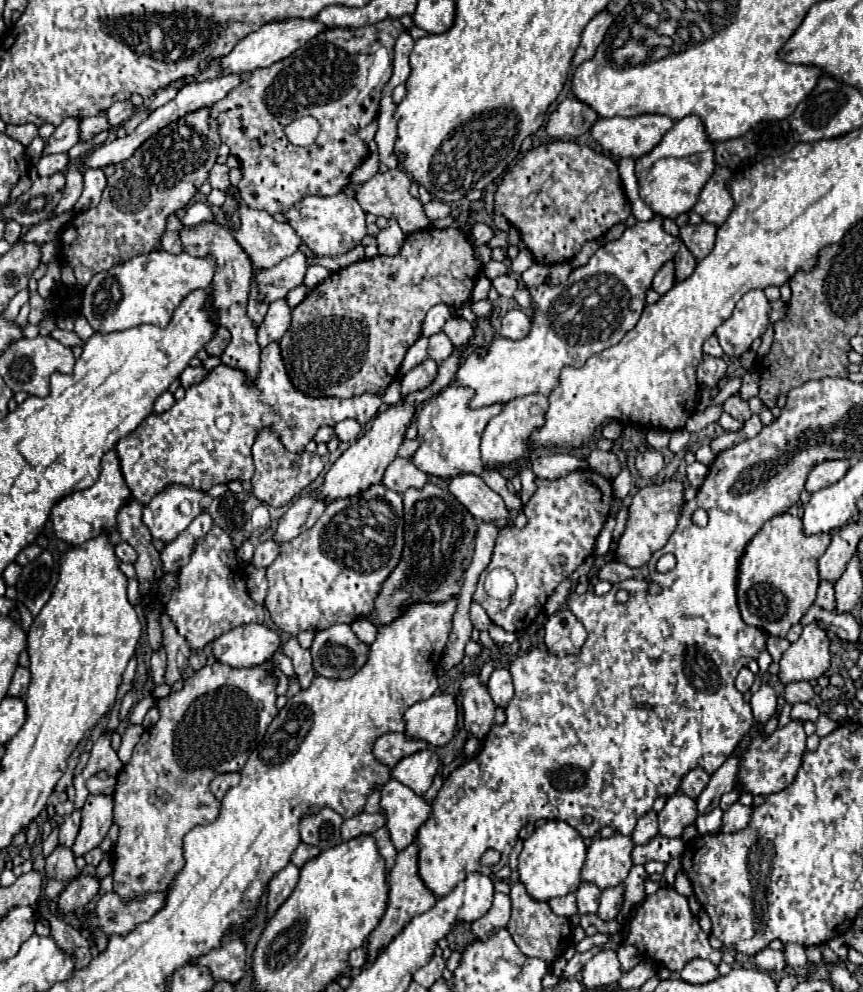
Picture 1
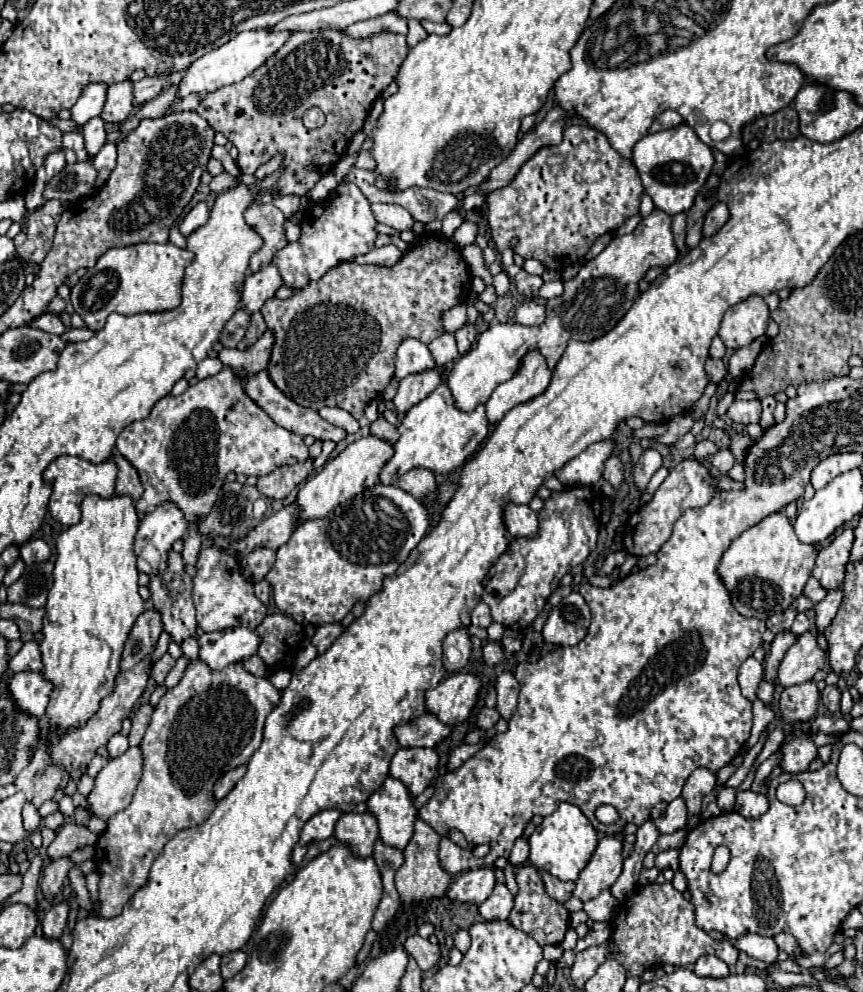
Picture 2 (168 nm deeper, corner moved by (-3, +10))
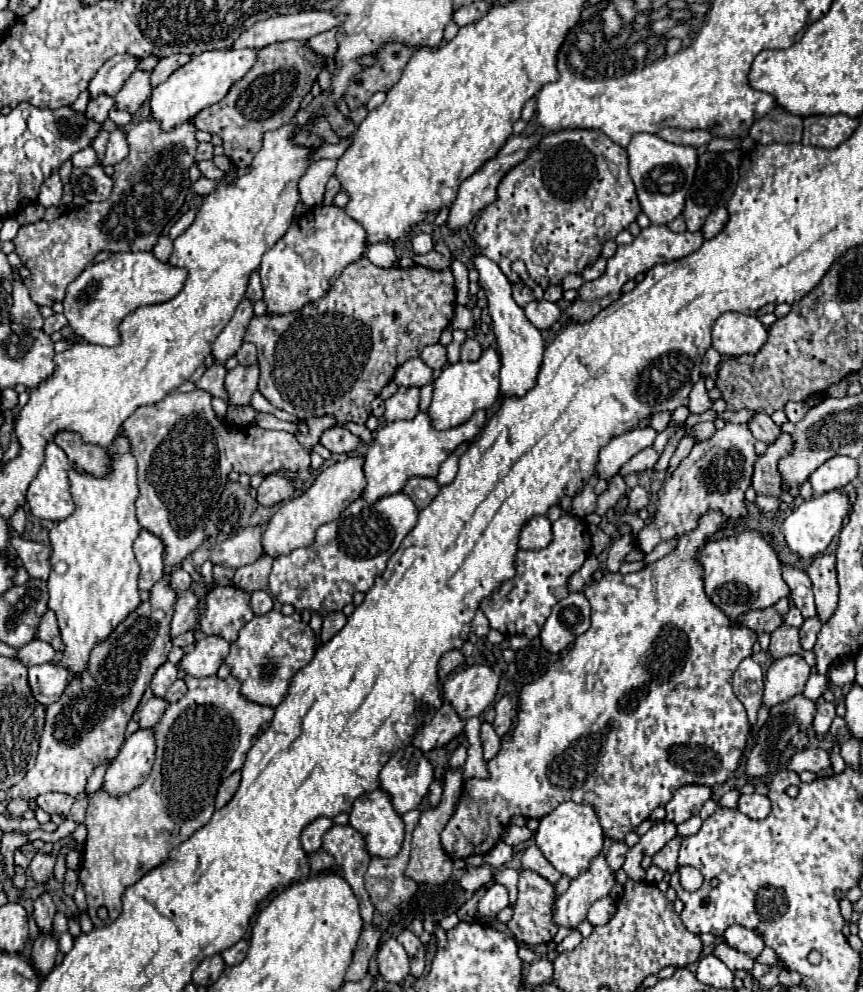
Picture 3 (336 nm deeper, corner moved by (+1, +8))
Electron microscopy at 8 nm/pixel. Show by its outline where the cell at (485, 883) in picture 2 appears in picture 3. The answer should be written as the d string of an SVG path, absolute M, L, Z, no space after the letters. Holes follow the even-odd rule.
M479 866L479 868L467 868L467 872L461 878L461 886L467 892L475 892L481 886L485 886L493 878L493 872L489 866Z

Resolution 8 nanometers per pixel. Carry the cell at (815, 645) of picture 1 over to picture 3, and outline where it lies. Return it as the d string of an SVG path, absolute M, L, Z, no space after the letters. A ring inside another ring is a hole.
M785 656L775 660L765 676L765 692L763 692L763 706L771 708L781 704L795 694L801 694L805 682L809 678L811 668L803 660L803 656Z

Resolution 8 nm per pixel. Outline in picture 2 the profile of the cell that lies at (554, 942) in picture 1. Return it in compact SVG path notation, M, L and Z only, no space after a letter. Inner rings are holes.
M531 864L519 866L517 872L515 872L515 880L517 880L519 892L515 896L515 906L509 914L509 922L513 922L513 926L517 926L525 934L529 934L539 946L549 946L549 944L557 946L557 944L561 944L563 938L565 938L565 932L569 930L569 912L567 912L567 908L561 902L555 902L553 898L549 898L545 894L541 874Z

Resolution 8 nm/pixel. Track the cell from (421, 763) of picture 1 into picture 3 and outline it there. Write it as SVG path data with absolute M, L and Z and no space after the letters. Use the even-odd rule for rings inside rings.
M407 746L393 754L393 758L379 772L381 788L389 794L391 804L399 816L417 808L433 782L433 766L415 746Z

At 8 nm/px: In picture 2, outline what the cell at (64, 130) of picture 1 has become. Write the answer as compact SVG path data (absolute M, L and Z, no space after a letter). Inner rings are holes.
M101 84L85 86L79 100L71 108L71 120L77 124L77 128L83 128L91 118L101 114L101 106L105 102L105 90L107 86Z

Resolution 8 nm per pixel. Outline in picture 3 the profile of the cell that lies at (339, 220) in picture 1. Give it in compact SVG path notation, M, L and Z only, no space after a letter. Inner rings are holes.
M319 206L303 214L299 220L295 218L289 232L265 252L259 268L267 314L279 316L297 312L305 304L319 300L329 292L343 268L353 260L359 260L365 252L365 230L355 220L349 220L343 210Z

